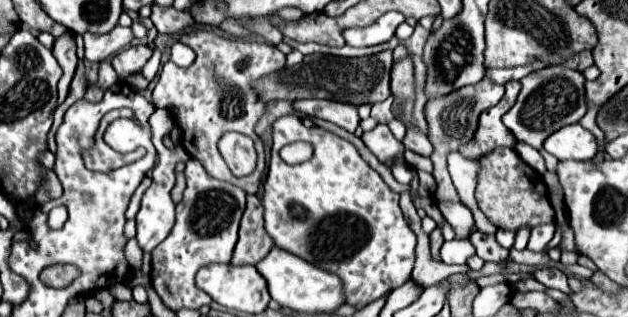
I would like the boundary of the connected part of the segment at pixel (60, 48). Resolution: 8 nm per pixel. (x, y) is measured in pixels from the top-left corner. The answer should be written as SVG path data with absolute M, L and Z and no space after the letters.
M63 35L59 39L55 39L55 45L53 45L53 55L55 59L59 61L59 65L63 67L63 77L59 81L59 105L67 99L67 93L69 93L69 85L71 85L71 79L75 75L75 67L77 67L77 55L75 55L75 39L73 35Z

